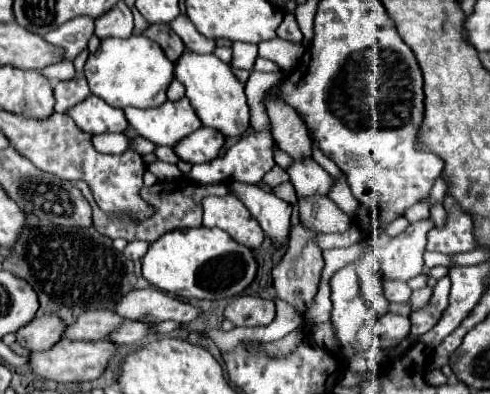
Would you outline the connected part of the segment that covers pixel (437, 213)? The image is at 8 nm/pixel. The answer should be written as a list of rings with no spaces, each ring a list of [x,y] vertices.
[[[437,202],[436,204],[433,204],[433,206],[431,206],[430,218],[433,221],[434,226],[436,228],[441,228],[444,226],[446,217],[447,217],[447,214],[441,202]]]

